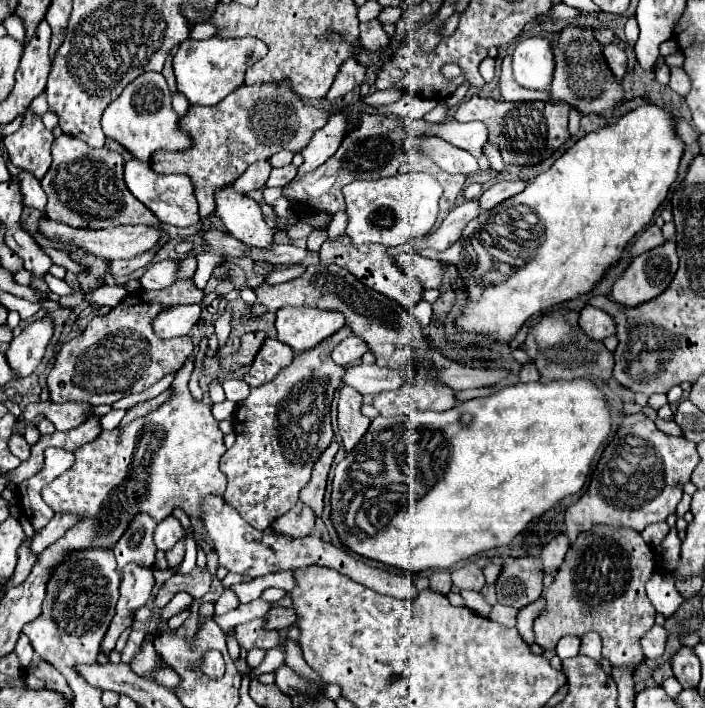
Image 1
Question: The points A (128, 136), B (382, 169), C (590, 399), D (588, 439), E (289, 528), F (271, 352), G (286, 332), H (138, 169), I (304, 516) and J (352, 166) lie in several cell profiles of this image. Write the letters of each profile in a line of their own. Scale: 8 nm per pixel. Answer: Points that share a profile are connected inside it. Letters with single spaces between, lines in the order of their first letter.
A
B J
C D
E I
F
G
H

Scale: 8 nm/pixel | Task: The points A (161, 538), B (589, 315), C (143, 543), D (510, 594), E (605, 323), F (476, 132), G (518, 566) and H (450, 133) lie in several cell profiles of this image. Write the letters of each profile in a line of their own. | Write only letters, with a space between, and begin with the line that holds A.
A
B E
C
D G
F H

